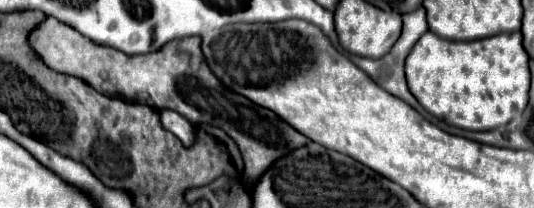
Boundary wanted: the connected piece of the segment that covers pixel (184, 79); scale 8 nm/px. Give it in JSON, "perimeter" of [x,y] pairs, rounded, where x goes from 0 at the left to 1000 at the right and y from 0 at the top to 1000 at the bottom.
{"perimeter":[[[94,77],[86,87],[86,106],[79,106],[79,125],[71,125],[71,144],[64,144],[64,163],[56,163],[56,221],[97,337],[154,375],[184,442],[217,471],[225,462],[240,490],[266,490],[288,510],[292,529],[318,519],[363,596],[386,587],[416,615],[427,654],[434,654],[446,683],[461,798],[461,904],[464,923],[472,923],[483,856],[491,856],[491,837],[517,769],[524,769],[528,740],[543,740],[547,721],[573,702],[581,673],[509,529],[498,529],[476,500],[472,481],[416,413],[416,394],[393,346],[375,212],[378,183],[363,173],[326,192],[288,260],[232,269],[228,250],[206,221],[176,212],[146,144]]]}

